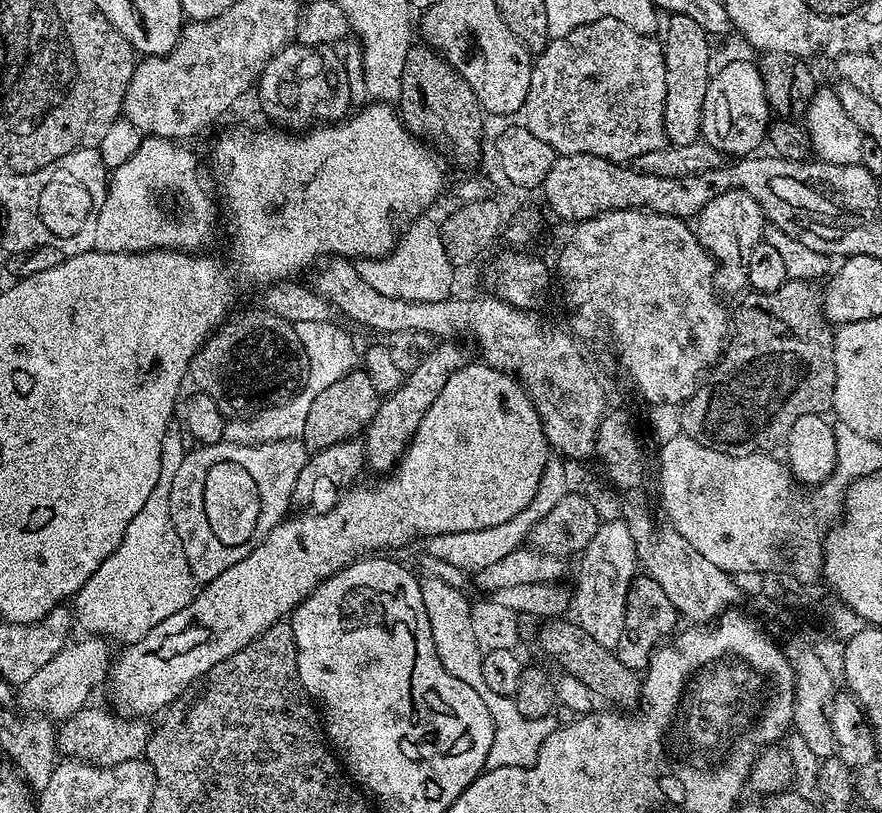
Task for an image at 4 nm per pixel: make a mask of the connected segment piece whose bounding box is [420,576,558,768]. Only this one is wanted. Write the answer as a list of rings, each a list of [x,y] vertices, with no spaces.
[[[436,576],[423,577],[420,580],[422,602],[426,606],[426,614],[430,622],[430,630],[434,638],[434,646],[442,666],[454,678],[474,686],[486,702],[486,710],[490,710],[490,718],[494,722],[494,742],[490,746],[488,755],[488,768],[501,768],[502,766],[522,766],[530,768],[538,758],[542,742],[550,738],[550,734],[558,727],[555,715],[543,716],[535,720],[518,714],[518,706],[512,696],[494,694],[490,686],[486,686],[484,677],[484,658],[474,636],[474,626],[471,622],[473,601],[467,600],[458,589]]]

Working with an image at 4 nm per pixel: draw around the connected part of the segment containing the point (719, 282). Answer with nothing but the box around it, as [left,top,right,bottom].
[694,188,766,297]

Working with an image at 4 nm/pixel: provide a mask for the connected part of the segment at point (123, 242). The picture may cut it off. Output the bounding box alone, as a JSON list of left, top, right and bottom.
[95,118,216,252]

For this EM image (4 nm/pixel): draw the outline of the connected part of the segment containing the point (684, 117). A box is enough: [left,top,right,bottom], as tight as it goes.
[662,15,712,145]

